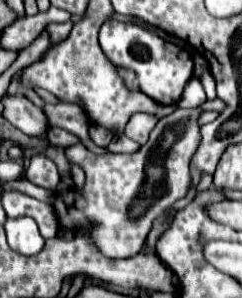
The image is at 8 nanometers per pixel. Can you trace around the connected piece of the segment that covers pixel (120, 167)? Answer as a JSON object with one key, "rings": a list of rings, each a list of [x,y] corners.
{"rings":[[[177,107],[171,115],[159,119],[151,131],[149,141],[139,149],[139,153],[109,153],[93,155],[83,143],[71,145],[67,155],[73,157],[77,165],[83,167],[87,179],[81,191],[71,189],[57,193],[55,211],[59,225],[67,229],[65,239],[73,239],[79,229],[89,229],[95,245],[105,257],[123,259],[133,257],[141,251],[153,223],[165,213],[177,199],[185,197],[191,189],[189,163],[201,143],[199,115],[201,109],[181,109]]]}

